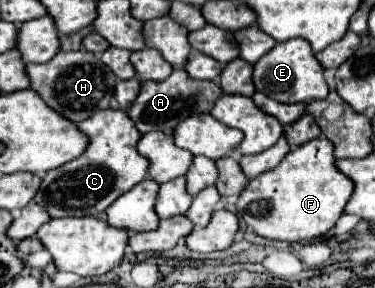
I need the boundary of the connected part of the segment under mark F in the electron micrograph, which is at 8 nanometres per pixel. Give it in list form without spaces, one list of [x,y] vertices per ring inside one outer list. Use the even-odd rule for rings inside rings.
[[[319,136],[303,146],[293,148],[273,170],[253,178],[239,194],[237,214],[245,224],[267,240],[281,242],[311,242],[327,234],[343,214],[353,182],[333,166],[333,146],[325,136]]]

